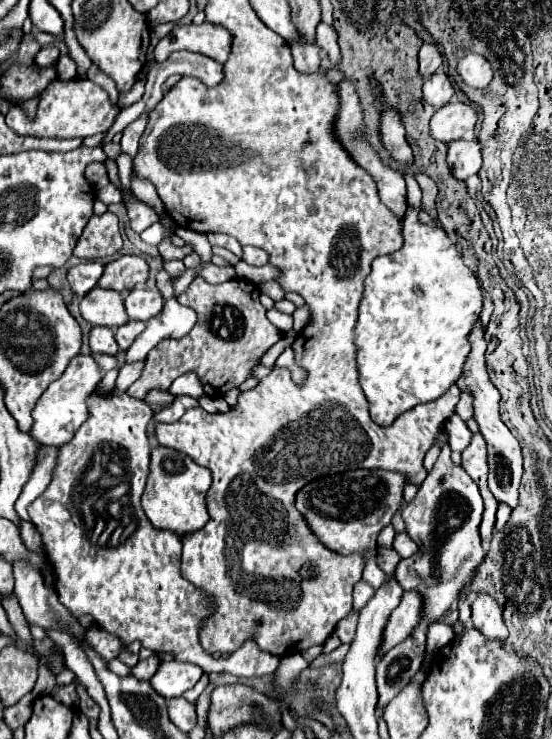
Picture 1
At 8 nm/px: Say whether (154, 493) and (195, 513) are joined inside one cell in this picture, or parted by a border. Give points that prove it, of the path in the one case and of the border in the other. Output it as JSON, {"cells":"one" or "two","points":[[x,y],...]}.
{"cells":"one","points":[[175,502]]}

